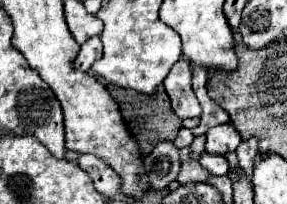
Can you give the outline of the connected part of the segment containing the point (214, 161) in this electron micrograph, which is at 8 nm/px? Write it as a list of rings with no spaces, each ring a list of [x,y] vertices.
[[[203,152],[201,158],[199,158],[199,162],[201,162],[203,168],[207,168],[207,170],[209,170],[211,174],[215,174],[215,176],[223,176],[223,174],[227,174],[227,170],[229,170],[229,164],[227,164],[225,156],[219,156],[219,154]]]

